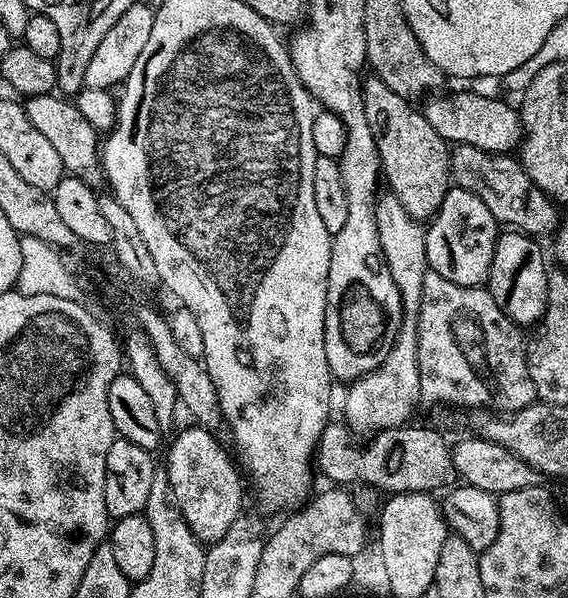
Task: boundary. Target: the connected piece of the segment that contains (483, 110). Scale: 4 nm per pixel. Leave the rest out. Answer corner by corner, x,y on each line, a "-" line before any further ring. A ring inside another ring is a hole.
453,92
450,96
437,95
441,94
430,95
424,101
426,104
423,104
423,111
427,122
431,122
435,134
439,134
450,145
479,146
479,150
506,154
512,153
520,145
523,139
521,114
514,105
512,108
511,105
504,104
493,96
480,96
477,92

